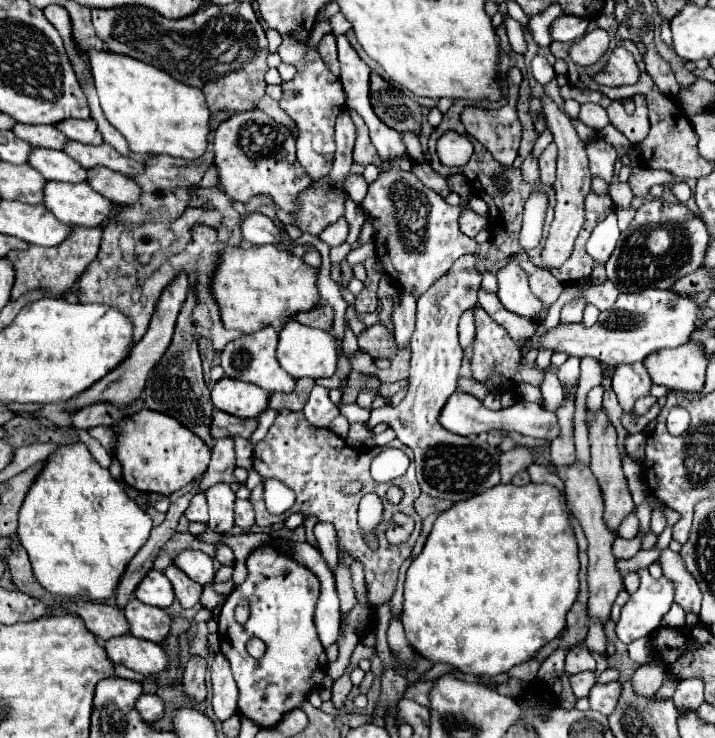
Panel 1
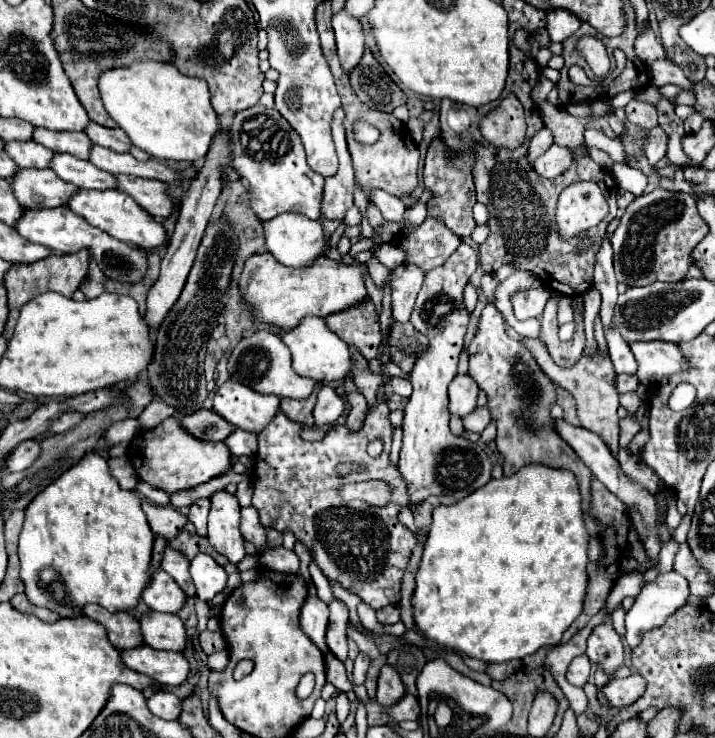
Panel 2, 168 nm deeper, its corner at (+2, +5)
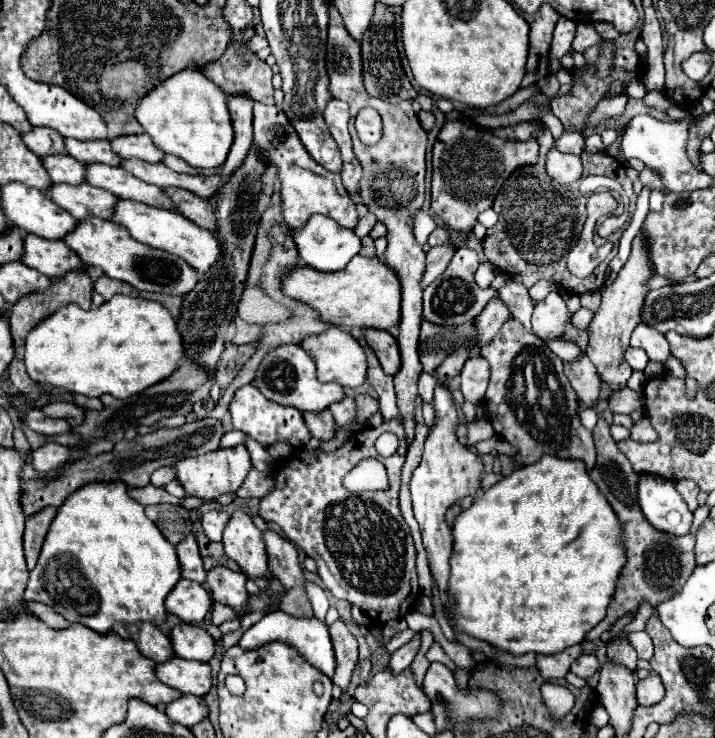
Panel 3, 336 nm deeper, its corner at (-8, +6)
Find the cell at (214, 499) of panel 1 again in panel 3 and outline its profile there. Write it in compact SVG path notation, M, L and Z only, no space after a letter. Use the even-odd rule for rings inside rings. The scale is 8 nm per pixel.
M234 511L226 529L224 529L224 551L230 559L234 559L242 573L250 579L272 579L268 569L266 545L262 539L262 531L252 523L252 519L244 511Z

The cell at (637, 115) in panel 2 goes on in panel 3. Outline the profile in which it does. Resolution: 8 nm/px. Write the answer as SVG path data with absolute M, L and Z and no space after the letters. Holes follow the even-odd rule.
M648 91L646 97L644 97L644 101L646 101L650 107L656 107L656 109L660 109L660 111L666 111L666 109L672 105L672 101L670 101L662 91Z

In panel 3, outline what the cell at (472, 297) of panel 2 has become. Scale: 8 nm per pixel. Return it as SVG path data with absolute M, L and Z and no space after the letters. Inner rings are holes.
M484 261L484 263L480 263L480 267L478 267L478 271L476 271L476 283L478 283L482 289L490 287L490 283L492 283L494 277L496 277L496 273L498 273L498 269L496 269L490 261Z

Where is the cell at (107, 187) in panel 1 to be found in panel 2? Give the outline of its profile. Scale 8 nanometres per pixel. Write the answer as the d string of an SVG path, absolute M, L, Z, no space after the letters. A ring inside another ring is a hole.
M116 174L118 190L126 192L138 206L150 212L158 220L166 220L172 216L172 200L166 196L166 184L160 180L148 180L138 176Z

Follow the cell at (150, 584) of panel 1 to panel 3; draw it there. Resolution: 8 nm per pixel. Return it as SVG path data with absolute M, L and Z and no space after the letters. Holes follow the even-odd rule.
M180 579L174 591L166 599L166 609L172 615L178 615L184 623L202 621L212 609L214 599L208 589L190 579Z

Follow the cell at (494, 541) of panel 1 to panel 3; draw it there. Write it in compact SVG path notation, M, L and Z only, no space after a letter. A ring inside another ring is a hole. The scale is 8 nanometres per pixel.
M540 457L532 465L520 465L510 475L506 475L496 485L492 485L486 493L482 493L482 497L478 497L470 509L462 511L454 523L452 533L454 533L454 551L450 559L452 573L450 573L450 583L448 583L448 599L452 605L448 607L448 613L458 631L468 633L512 655L524 655L530 651L554 655L554 653L564 651L566 647L582 643L586 639L586 633L604 619L608 603L612 595L616 593L616 579L626 563L626 547L624 547L624 533L622 533L620 521L616 513L612 511L610 503L606 501L606 497L598 491L596 483L590 479L586 465L576 459L570 461L570 459L560 459L560 457Z

